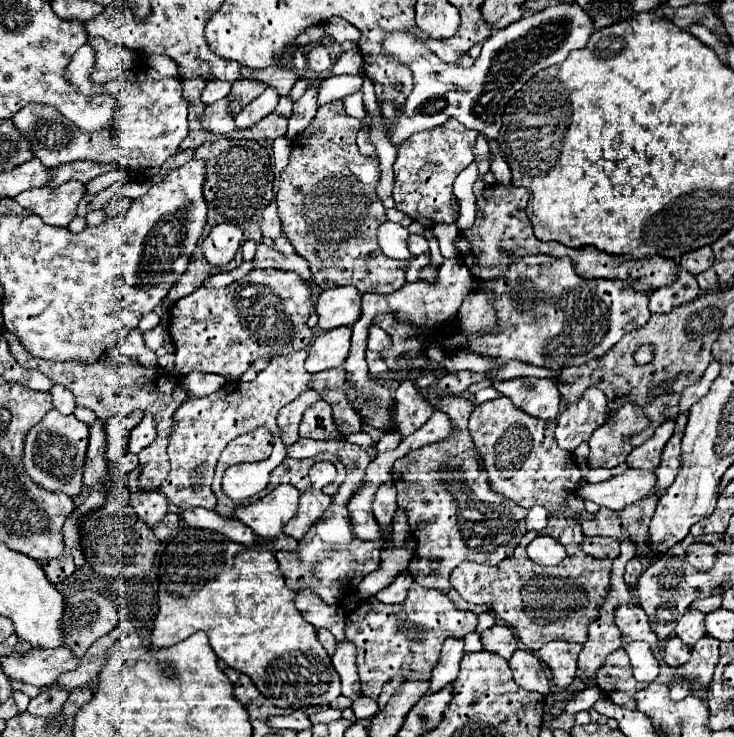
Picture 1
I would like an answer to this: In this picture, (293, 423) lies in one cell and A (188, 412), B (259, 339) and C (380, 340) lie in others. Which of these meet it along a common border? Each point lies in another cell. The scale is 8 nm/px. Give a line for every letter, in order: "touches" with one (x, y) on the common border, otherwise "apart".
A: touches (283, 407)
B: apart
C: apart

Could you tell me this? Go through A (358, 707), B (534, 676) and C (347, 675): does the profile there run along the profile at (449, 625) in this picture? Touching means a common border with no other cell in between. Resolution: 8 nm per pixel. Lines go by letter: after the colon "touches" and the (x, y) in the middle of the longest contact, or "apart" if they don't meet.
A: touches (368, 697)
B: apart
C: touches (355, 664)

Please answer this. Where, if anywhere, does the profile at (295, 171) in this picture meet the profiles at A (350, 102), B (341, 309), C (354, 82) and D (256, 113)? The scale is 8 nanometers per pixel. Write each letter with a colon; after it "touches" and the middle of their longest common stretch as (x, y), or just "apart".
A: touches (349, 115)
B: touches (345, 285)
C: touches (330, 102)
D: apart

